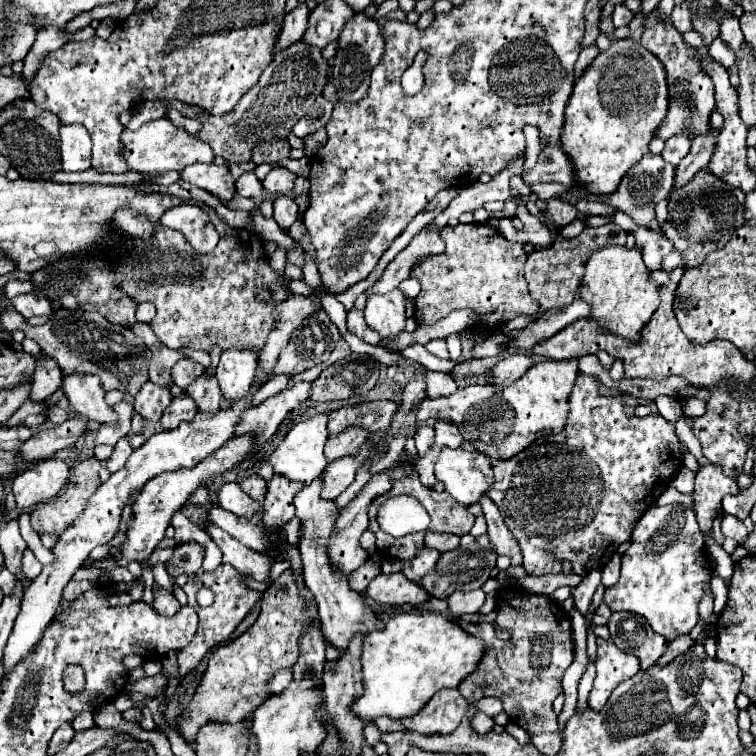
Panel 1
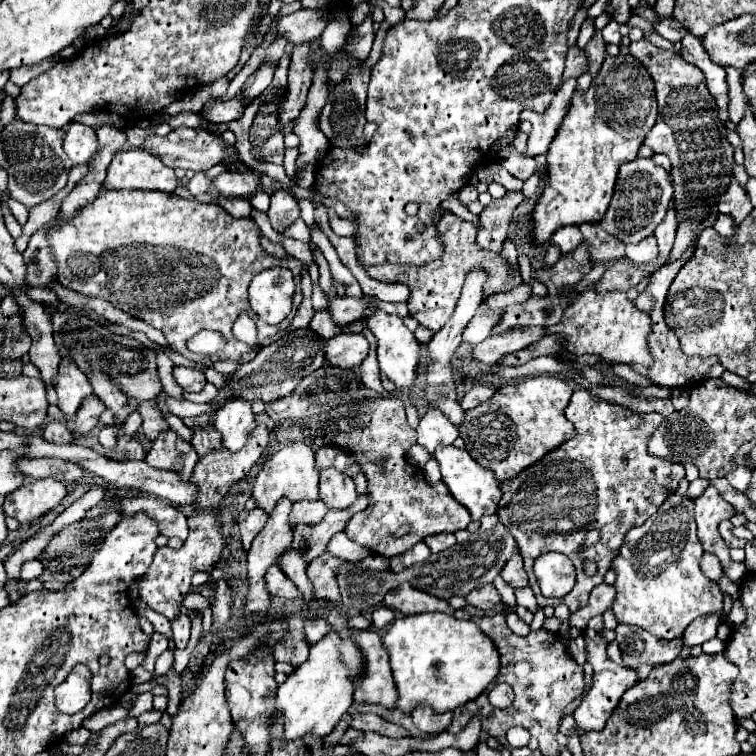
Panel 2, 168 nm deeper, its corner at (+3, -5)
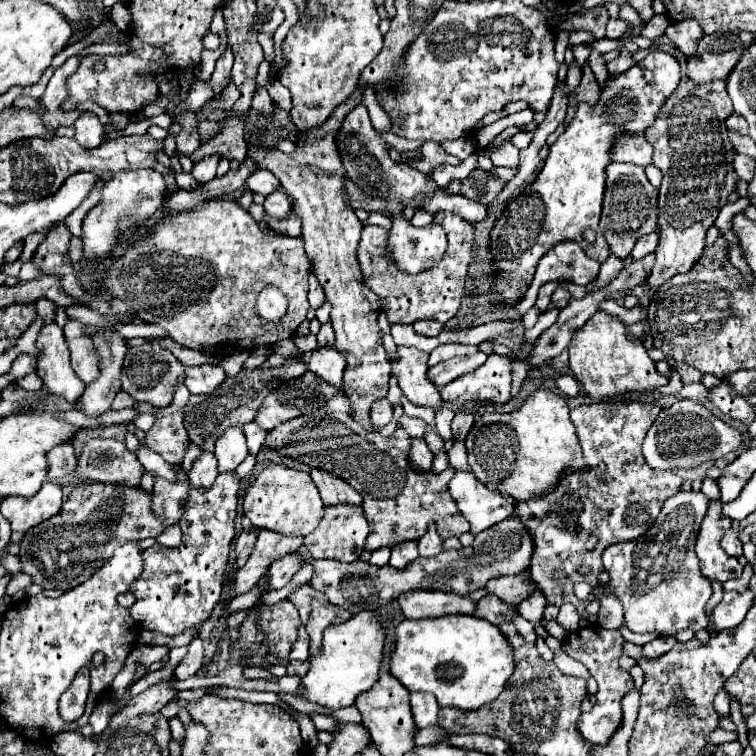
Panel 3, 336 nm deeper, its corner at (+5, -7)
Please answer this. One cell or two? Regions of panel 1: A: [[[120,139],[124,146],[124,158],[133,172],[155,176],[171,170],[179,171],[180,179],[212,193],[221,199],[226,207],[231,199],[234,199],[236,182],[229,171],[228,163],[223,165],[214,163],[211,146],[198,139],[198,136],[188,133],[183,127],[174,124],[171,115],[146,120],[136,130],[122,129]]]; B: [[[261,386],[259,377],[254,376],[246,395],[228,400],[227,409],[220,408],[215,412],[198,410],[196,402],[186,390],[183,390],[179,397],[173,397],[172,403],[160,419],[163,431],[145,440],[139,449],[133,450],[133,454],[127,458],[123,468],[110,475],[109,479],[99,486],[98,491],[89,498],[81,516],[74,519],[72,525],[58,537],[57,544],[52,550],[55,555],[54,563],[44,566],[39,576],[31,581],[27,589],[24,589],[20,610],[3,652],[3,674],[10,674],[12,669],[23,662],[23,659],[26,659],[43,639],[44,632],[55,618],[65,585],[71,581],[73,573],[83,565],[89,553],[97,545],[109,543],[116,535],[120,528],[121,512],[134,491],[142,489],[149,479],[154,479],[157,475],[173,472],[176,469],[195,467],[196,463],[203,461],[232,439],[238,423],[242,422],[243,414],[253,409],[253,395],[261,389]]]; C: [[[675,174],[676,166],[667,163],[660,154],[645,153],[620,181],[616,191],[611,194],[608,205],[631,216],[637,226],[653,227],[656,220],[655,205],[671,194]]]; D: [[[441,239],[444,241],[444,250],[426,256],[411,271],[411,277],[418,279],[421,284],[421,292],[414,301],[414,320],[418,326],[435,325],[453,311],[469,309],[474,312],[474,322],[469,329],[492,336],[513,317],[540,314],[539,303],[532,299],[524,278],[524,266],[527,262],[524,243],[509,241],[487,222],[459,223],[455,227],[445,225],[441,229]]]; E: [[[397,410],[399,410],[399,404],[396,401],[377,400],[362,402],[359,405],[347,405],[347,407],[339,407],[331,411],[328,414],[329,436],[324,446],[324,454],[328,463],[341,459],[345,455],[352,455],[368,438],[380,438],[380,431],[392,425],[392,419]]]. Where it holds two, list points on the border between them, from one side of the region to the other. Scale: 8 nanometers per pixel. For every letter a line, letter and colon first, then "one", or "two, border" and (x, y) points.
A: two, border (213, 163), (204, 161), (192, 162), (179, 172)
B: two, border (197, 409), (191, 419), (181, 421), (173, 428), (163, 430)
C: one
D: one
E: two, border (329, 436), (350, 423), (361, 423), (369, 429), (369, 437)

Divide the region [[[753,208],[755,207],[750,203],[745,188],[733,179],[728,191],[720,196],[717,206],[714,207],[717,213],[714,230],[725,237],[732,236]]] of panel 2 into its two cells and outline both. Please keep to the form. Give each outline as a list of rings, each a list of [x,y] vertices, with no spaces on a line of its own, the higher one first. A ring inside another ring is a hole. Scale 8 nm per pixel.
[[[733,179],[728,191],[720,196],[714,210],[732,217],[734,226],[739,227],[739,224],[744,221],[748,213],[752,212],[753,208],[755,207],[750,203],[745,188]]]
[[[721,212],[716,213],[716,220],[713,225],[714,230],[716,230],[718,234],[725,235],[725,237],[732,236],[737,230],[737,227],[734,226],[733,218]]]

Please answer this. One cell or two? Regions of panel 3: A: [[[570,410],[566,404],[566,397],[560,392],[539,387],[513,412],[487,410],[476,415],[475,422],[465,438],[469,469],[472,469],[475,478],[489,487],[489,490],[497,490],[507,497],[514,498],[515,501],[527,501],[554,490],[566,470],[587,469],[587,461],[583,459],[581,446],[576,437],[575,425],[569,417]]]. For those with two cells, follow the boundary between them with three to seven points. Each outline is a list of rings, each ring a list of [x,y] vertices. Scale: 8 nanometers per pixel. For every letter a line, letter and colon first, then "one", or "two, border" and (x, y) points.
A: one

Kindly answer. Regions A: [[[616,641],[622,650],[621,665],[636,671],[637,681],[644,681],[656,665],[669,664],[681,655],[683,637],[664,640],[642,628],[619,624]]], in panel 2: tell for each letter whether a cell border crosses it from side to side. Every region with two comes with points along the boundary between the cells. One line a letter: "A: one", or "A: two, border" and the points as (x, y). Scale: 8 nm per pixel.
A: one

